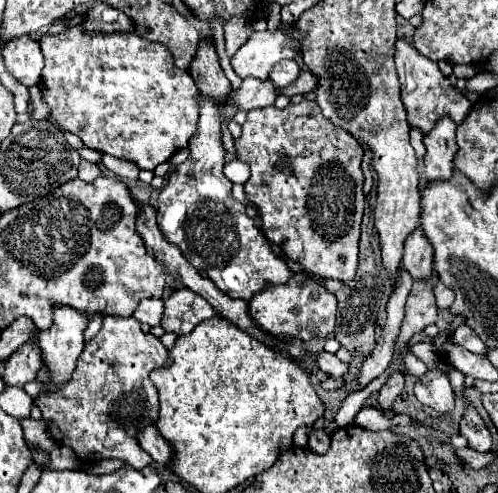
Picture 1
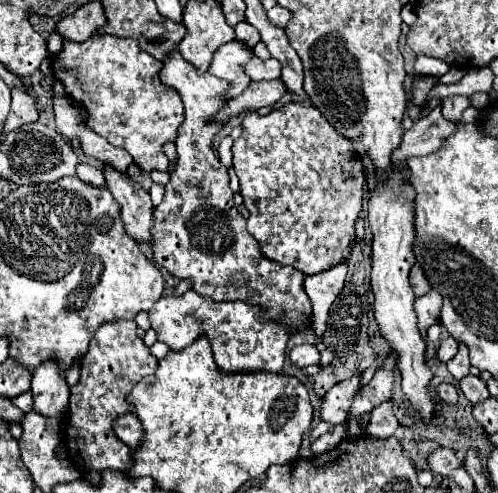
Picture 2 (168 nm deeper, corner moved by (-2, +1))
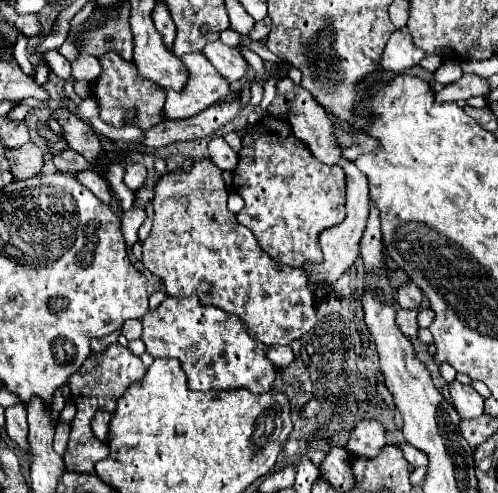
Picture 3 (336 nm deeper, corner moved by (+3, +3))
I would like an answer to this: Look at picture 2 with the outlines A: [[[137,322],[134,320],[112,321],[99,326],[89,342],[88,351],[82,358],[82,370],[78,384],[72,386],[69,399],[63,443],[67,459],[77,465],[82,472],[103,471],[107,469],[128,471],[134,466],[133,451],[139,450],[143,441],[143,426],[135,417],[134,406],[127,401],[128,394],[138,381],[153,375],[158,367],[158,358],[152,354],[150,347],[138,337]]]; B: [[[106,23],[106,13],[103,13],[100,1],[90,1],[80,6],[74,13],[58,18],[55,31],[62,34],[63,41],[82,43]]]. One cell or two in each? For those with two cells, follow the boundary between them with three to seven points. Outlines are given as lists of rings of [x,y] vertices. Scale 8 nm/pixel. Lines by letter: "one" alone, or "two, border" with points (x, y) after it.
A: two, border (133, 413), (123, 413), (112, 423), (114, 434), (132, 451)
B: one

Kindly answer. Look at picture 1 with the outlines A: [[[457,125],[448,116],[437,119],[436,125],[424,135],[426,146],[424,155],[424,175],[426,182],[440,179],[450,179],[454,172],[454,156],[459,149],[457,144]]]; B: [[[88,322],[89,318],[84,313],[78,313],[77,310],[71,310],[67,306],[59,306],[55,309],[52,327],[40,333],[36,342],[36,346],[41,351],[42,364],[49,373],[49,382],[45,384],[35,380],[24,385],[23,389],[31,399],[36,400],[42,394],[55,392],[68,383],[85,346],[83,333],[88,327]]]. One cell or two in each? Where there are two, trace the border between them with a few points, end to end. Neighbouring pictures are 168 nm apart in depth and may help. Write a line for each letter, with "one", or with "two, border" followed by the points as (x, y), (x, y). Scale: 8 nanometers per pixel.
A: one
B: one

